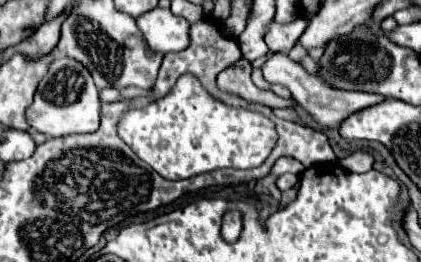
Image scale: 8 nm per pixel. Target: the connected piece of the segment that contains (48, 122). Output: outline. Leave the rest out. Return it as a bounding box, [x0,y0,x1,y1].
[25,57,101,137]

